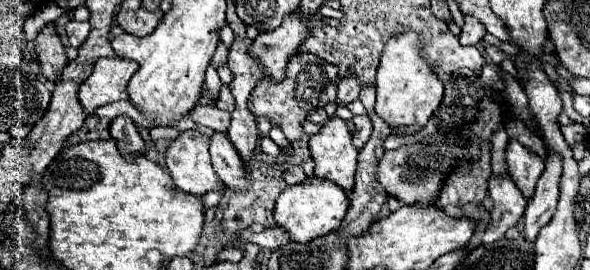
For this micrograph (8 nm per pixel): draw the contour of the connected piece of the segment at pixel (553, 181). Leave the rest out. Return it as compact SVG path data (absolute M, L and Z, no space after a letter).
M552 150L548 152L546 170L538 180L532 200L528 200L528 208L524 214L524 236L530 242L536 240L540 228L544 228L556 212L560 176L562 176L562 156Z

